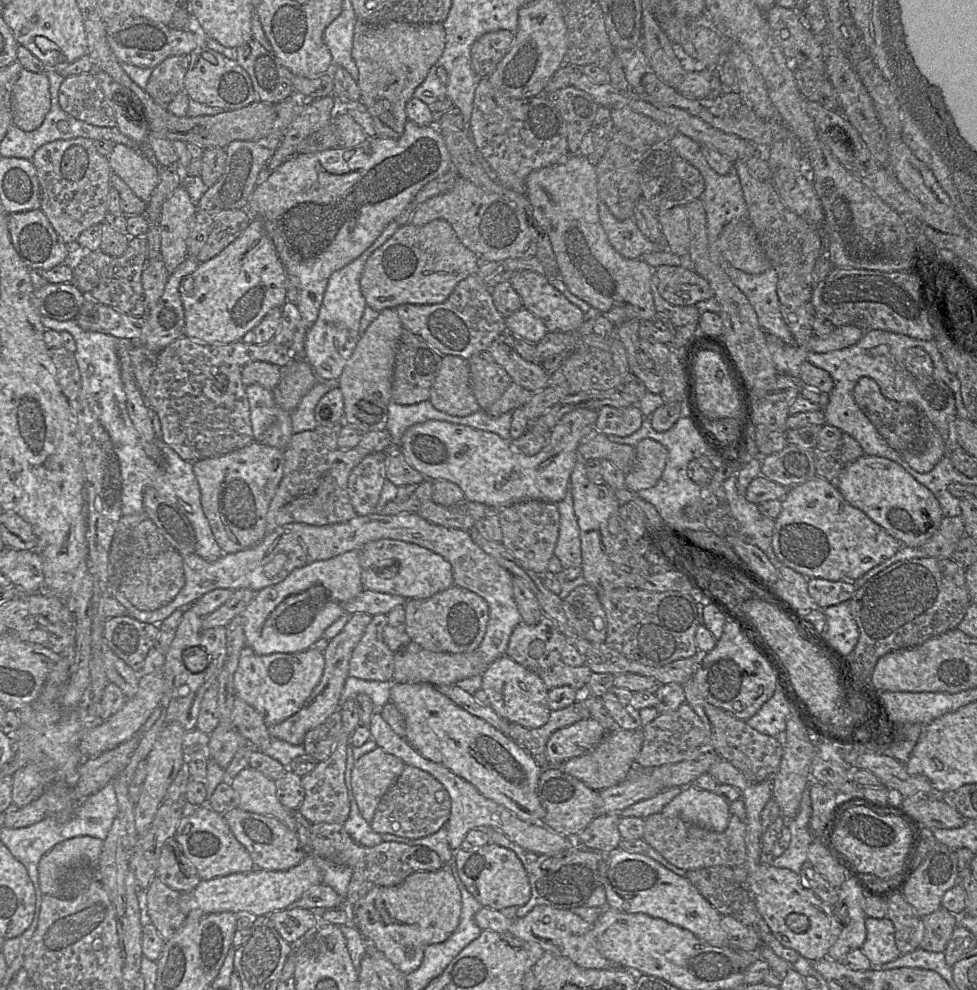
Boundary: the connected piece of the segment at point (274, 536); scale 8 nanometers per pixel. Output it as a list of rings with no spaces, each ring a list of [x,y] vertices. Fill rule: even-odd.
[[[416,513],[357,515],[348,522],[324,526],[289,523],[267,533],[255,546],[233,554],[223,554],[216,561],[207,561],[197,553],[188,554],[183,556],[185,576],[183,588],[171,602],[154,611],[137,609],[120,591],[111,590],[111,596],[127,609],[129,616],[140,622],[159,627],[174,611],[188,608],[203,595],[215,589],[236,591],[248,588],[257,593],[266,587],[282,582],[296,568],[304,567],[315,561],[328,560],[349,551],[360,550],[365,544],[381,539],[412,543],[439,554],[447,560],[452,566],[454,585],[476,593],[488,604],[489,621],[484,638],[477,650],[483,654],[483,659],[488,664],[506,654],[509,638],[514,628],[523,622],[513,596],[513,575],[475,544],[468,532],[432,524]],[[278,554],[287,555],[287,562],[278,575],[268,578],[265,576],[264,567]]]

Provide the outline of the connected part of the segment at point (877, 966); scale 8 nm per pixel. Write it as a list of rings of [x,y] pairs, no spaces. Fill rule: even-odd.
[[[867,917],[865,926],[866,940],[861,950],[872,965],[870,970],[883,971],[885,963],[894,961],[901,955],[895,941],[894,924],[888,917]]]

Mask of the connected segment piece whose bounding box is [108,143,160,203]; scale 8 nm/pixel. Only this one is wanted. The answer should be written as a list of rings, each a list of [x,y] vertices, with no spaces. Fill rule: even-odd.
[[[117,143],[108,156],[110,168],[142,201],[148,203],[155,191],[160,168],[139,151]]]

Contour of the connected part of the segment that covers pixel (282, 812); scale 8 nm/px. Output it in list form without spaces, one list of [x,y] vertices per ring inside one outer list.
[[[252,768],[242,770],[231,786],[239,795],[238,808],[256,814],[272,816],[289,830],[297,832],[291,811],[285,808],[276,796],[275,781]]]

